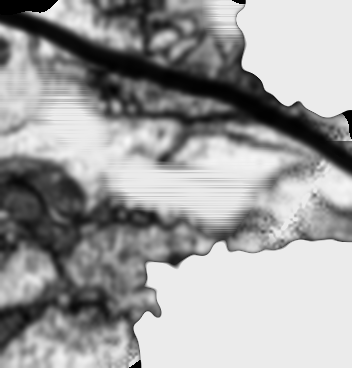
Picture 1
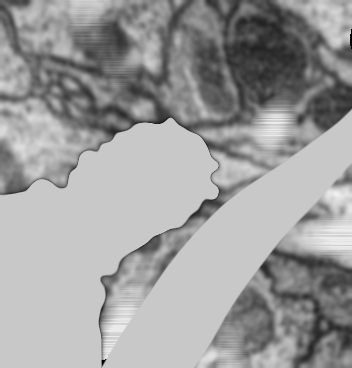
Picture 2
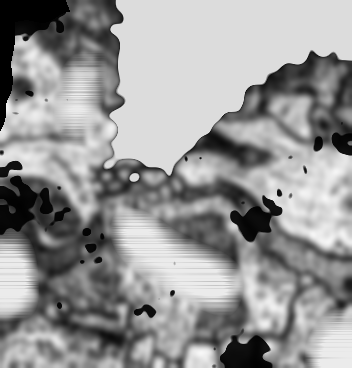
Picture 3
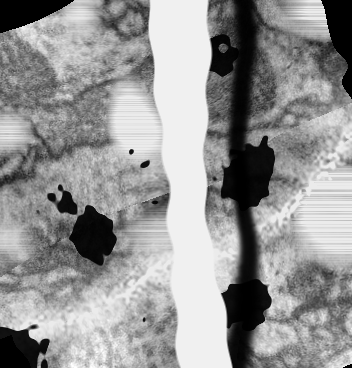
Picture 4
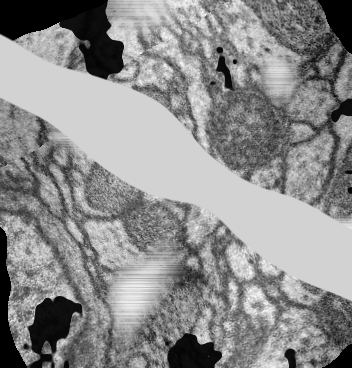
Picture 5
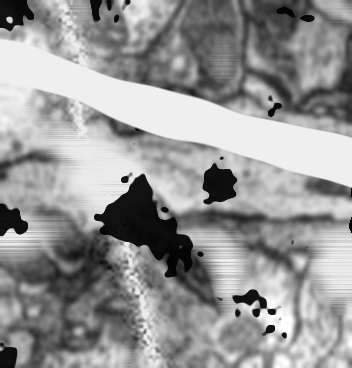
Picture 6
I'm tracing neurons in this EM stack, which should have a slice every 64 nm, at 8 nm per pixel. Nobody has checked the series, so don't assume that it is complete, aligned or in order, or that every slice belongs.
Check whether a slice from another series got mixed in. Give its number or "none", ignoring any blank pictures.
5

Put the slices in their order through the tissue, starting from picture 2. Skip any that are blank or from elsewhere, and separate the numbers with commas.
2, 1, 3, 6, 4

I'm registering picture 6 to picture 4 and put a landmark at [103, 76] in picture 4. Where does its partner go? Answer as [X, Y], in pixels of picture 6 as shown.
[164, 14]

